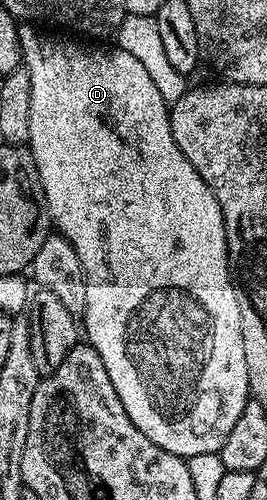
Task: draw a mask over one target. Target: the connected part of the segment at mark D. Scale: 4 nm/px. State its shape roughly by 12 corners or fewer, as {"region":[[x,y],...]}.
{"region":[[17,28],[27,145],[131,424],[251,400],[223,212],[117,44]]}

